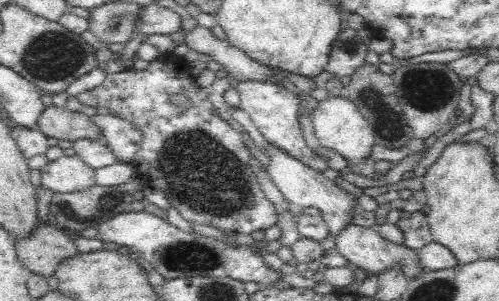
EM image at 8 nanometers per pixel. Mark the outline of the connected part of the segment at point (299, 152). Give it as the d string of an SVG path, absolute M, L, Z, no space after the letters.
M245 80L236 85L239 90L240 100L237 107L249 114L255 127L262 133L264 139L275 147L280 147L293 158L302 161L308 168L319 172L328 169L329 157L314 152L303 138L301 126L299 126L300 99L297 91L290 91L289 87L283 87L272 82L257 80Z

